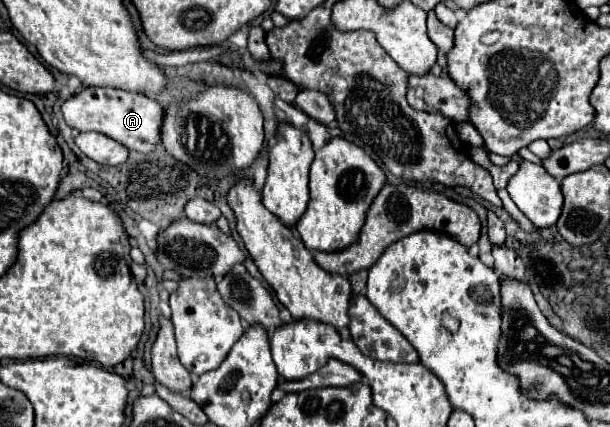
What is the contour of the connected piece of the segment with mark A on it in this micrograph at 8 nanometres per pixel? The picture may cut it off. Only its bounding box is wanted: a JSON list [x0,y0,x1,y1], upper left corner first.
[61,88,163,154]

